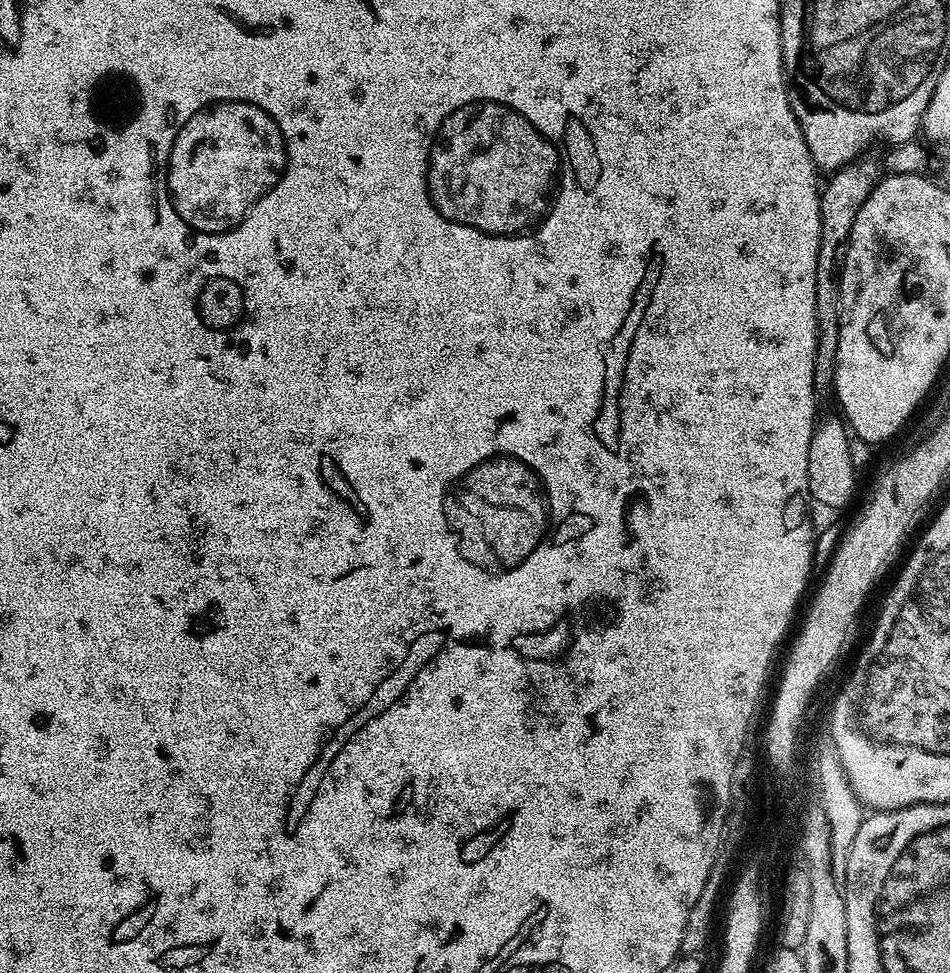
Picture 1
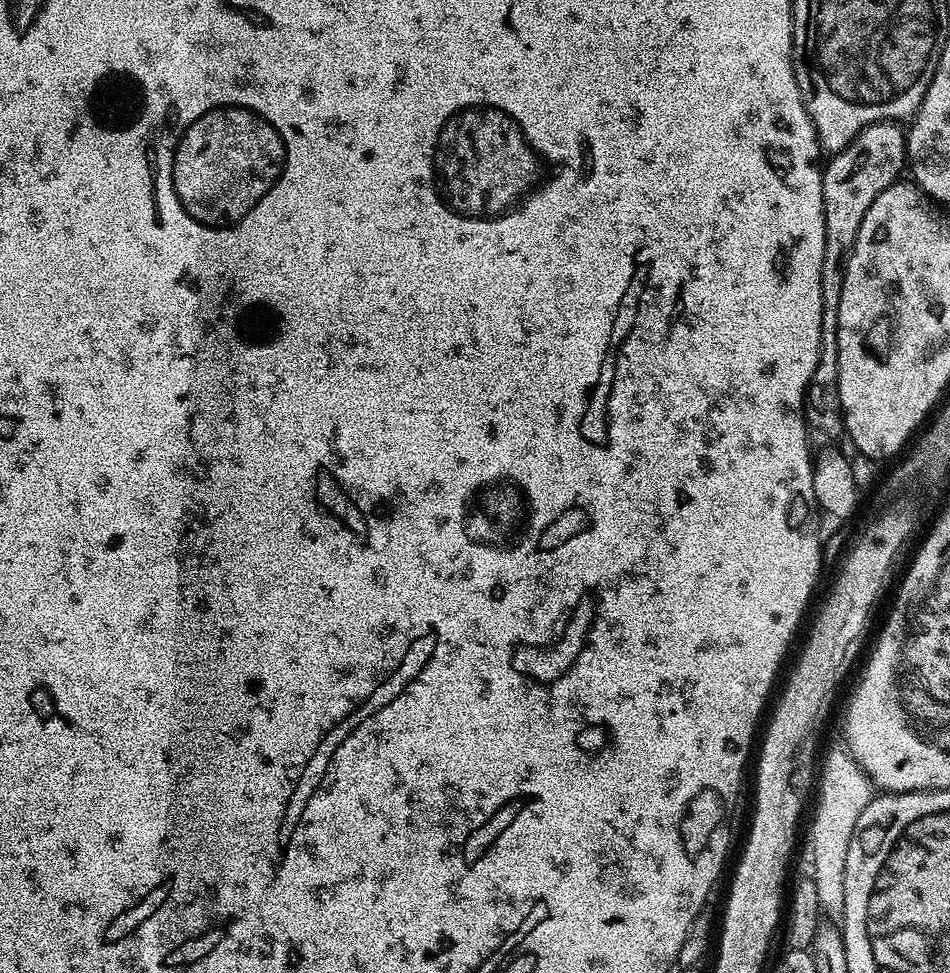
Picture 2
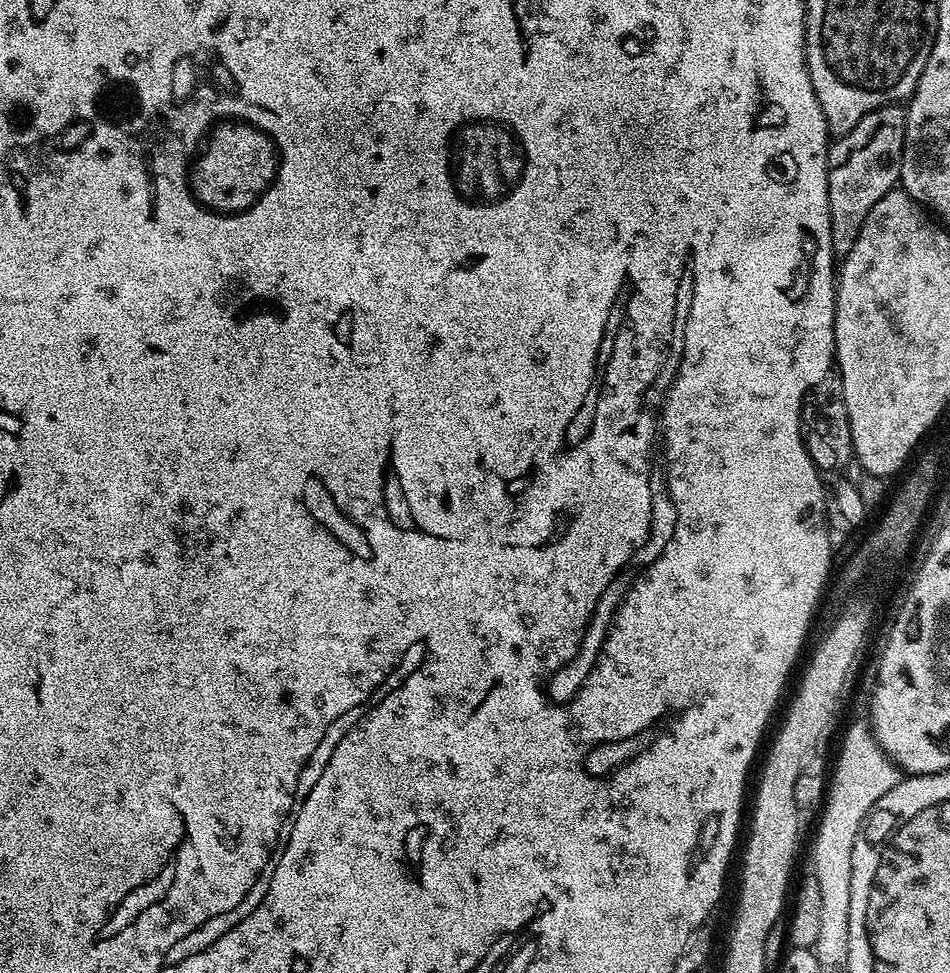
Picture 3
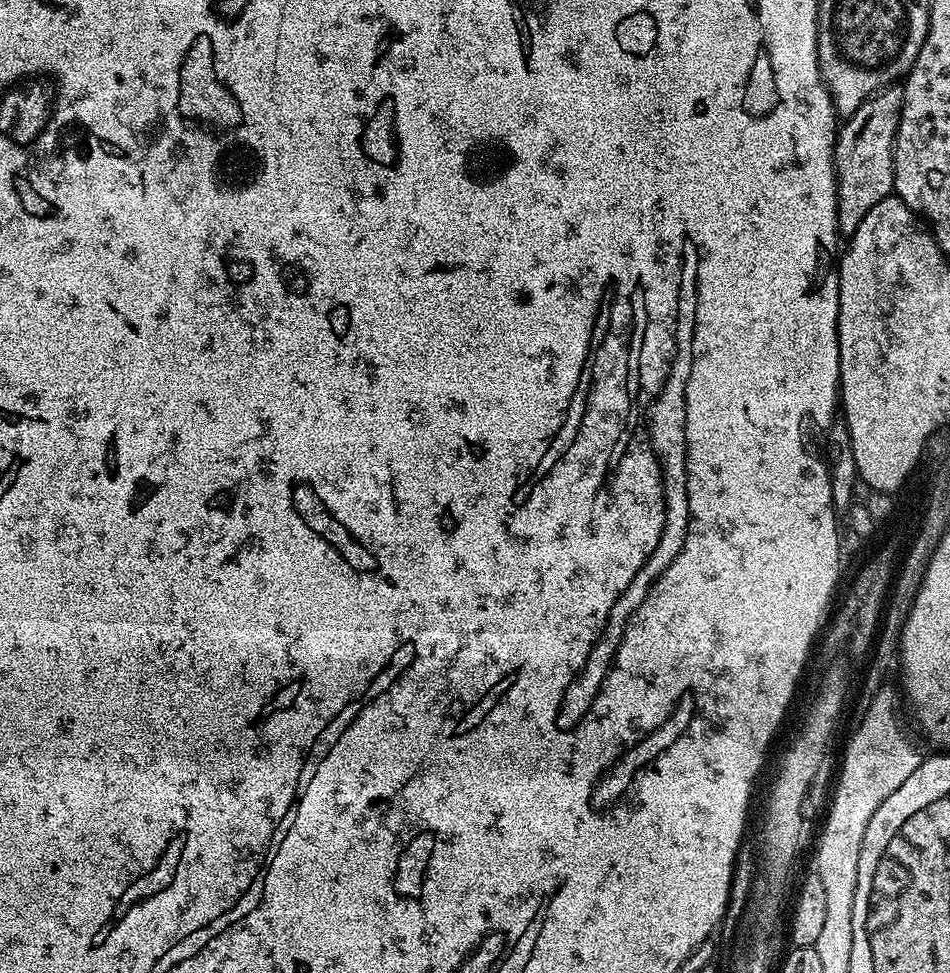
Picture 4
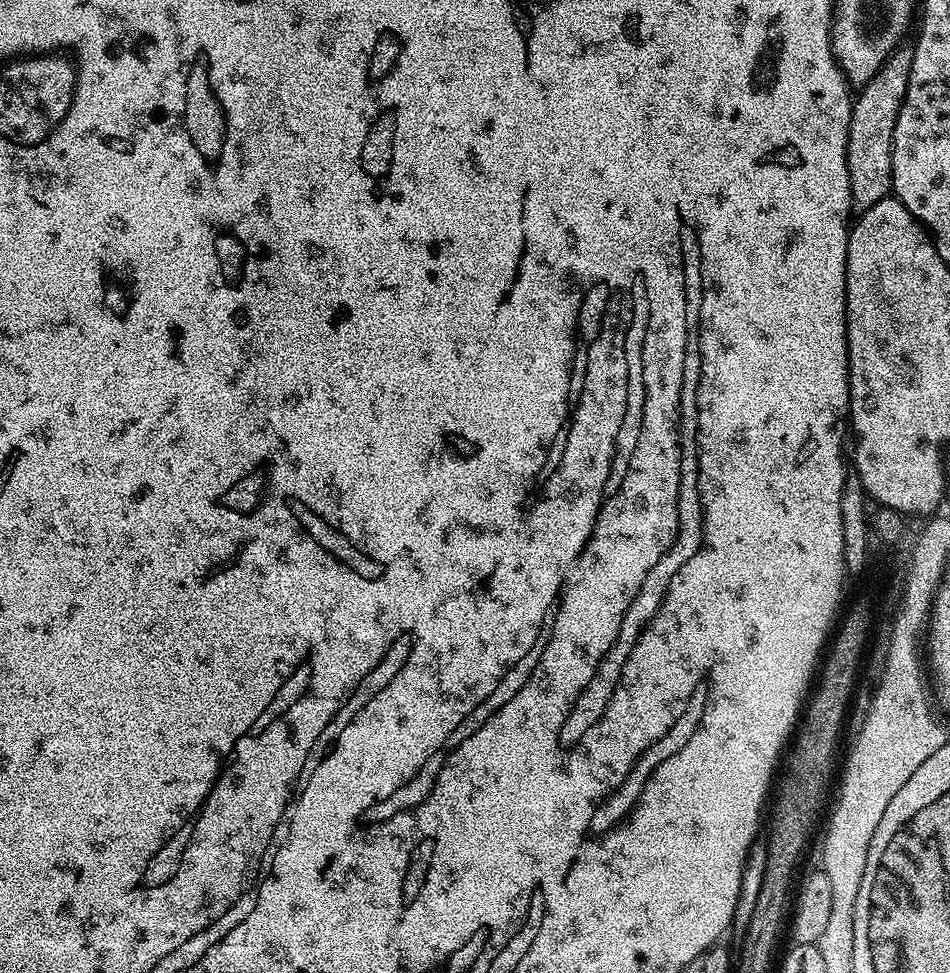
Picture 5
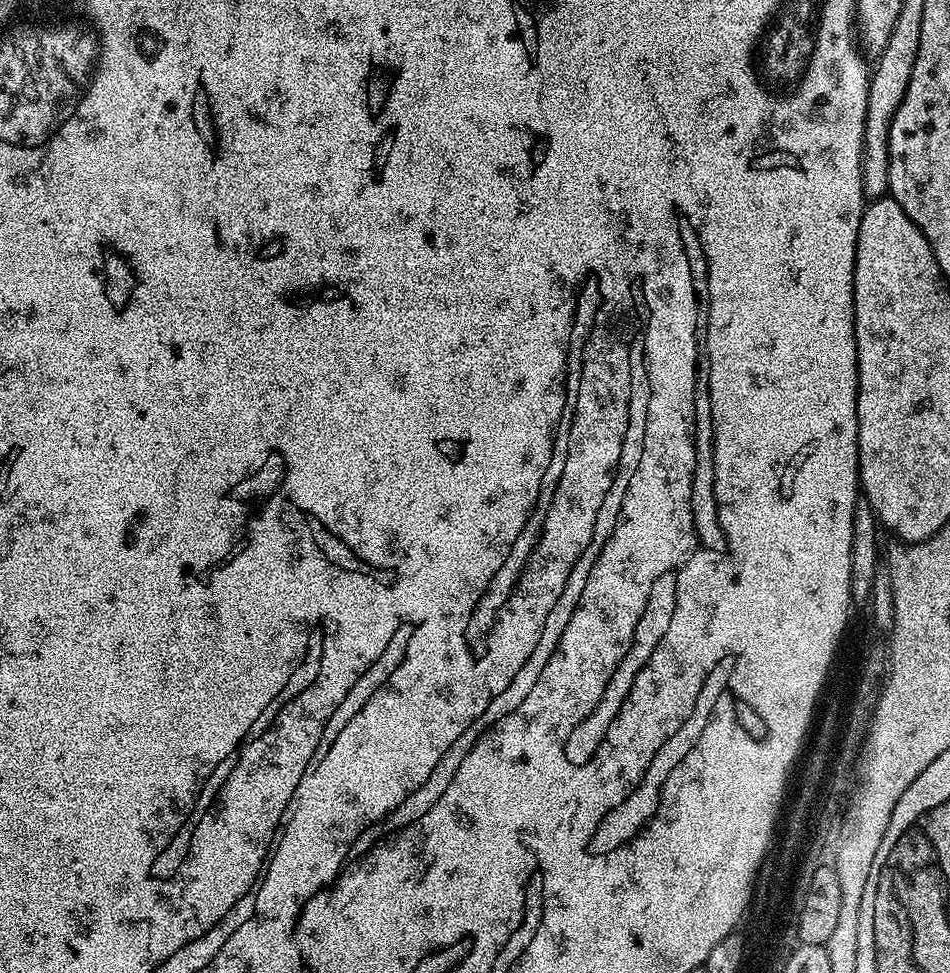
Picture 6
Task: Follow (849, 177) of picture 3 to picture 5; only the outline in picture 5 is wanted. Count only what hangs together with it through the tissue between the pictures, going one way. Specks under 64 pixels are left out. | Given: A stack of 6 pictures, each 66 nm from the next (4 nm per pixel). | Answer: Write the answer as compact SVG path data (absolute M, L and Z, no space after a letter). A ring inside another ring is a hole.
M901 46L891 52L884 65L859 89L852 105L852 118L848 131L846 162L850 174L850 194L852 206L857 213L865 212L874 202L882 202L892 192L892 143L894 126L912 69L912 48Z

